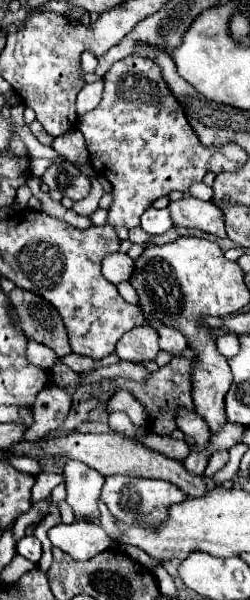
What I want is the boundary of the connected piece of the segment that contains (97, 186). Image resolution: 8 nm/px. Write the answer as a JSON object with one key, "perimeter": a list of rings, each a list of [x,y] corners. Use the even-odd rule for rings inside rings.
{"perimeter":[[[94,174],[91,178],[92,190],[90,194],[74,203],[72,209],[82,216],[90,216],[99,206],[99,200],[104,194],[103,189],[101,189],[101,184],[98,181],[98,174]]]}

